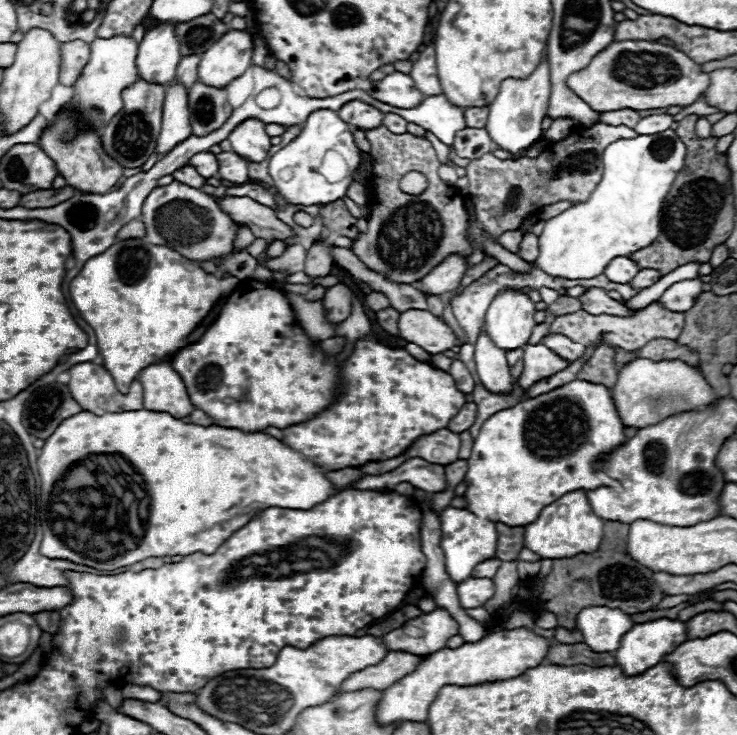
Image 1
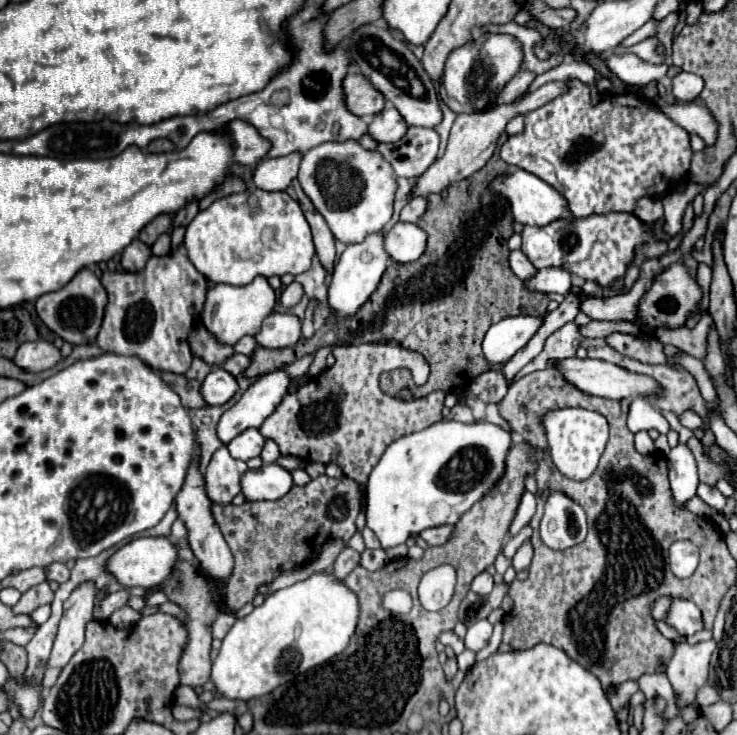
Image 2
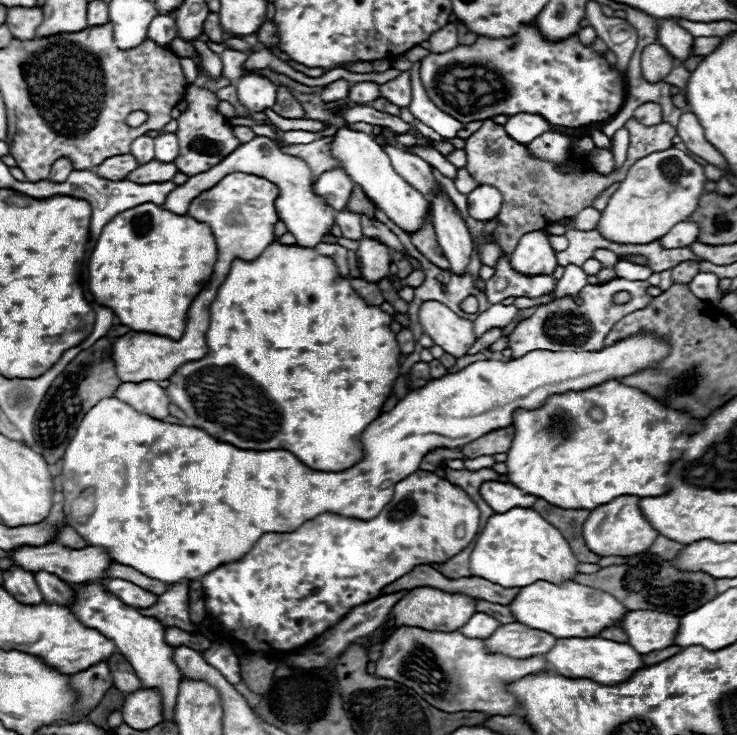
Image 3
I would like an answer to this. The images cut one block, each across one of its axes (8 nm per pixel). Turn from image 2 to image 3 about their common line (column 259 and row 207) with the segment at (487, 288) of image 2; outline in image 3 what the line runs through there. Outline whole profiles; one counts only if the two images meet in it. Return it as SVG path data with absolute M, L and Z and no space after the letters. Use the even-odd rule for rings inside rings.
M354 186L352 196L350 196L346 208L356 212L356 214L368 214L368 216L374 216L374 212L376 212L374 202L364 194L364 190L360 186Z

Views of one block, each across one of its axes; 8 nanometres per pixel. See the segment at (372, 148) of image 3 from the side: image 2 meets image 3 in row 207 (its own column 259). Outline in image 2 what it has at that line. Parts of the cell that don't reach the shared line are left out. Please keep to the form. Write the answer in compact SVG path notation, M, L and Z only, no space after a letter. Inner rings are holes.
M276 368L268 374L262 374L242 394L242 398L222 414L218 422L220 440L228 444L228 440L236 438L246 428L260 428L288 394L288 386L290 374L284 368Z

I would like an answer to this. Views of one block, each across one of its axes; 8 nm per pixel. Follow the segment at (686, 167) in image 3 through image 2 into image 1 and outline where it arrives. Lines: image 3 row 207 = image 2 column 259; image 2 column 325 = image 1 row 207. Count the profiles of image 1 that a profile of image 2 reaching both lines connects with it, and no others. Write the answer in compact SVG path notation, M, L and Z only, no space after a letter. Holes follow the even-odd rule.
M672 128L610 144L602 156L602 180L590 198L546 220L544 232L538 238L540 256L534 264L550 276L568 280L594 278L602 274L616 256L630 256L650 246L660 234L660 208L668 188L672 188L672 182L684 168L684 158L684 142Z

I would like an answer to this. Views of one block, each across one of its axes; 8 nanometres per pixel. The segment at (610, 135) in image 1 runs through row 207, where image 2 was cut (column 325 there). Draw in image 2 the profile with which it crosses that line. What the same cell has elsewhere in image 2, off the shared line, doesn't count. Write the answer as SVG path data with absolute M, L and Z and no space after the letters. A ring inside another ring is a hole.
M326 474L310 480L306 486L292 486L286 496L274 502L244 502L242 506L234 504L214 504L212 514L216 524L220 526L230 552L234 556L234 570L226 580L224 588L224 604L230 612L238 612L244 604L252 602L258 594L258 588L264 584L272 584L282 572L294 570L304 560L320 554L322 546L330 540L342 540L344 544L356 534L356 516L362 508L362 490L360 484L350 478L330 478Z

